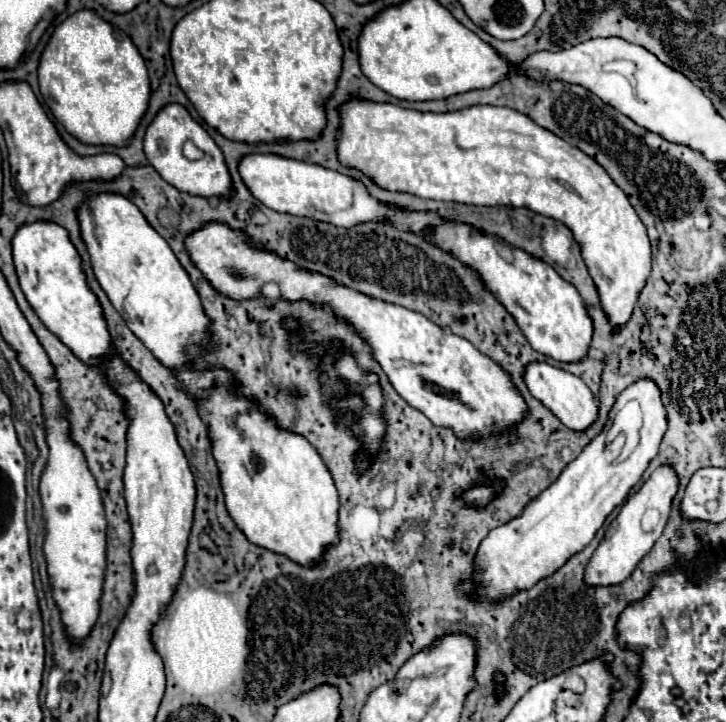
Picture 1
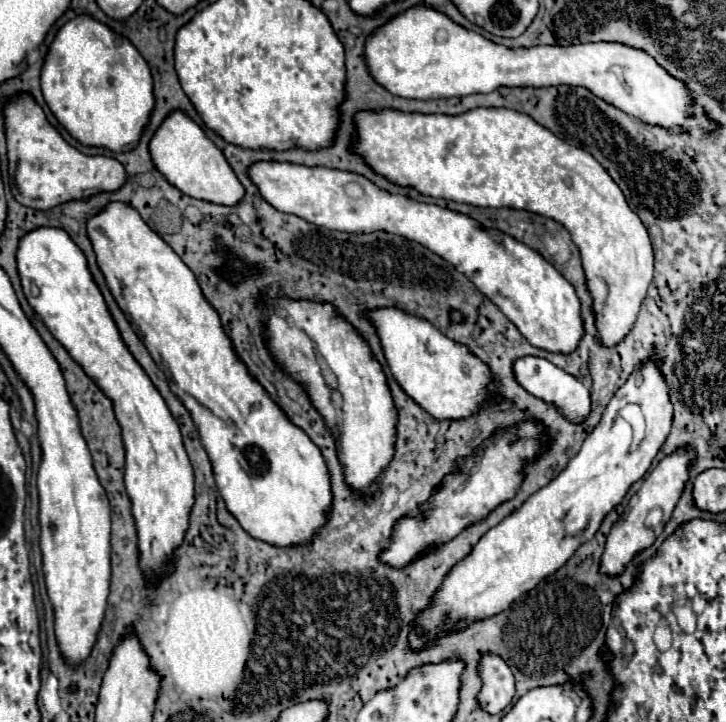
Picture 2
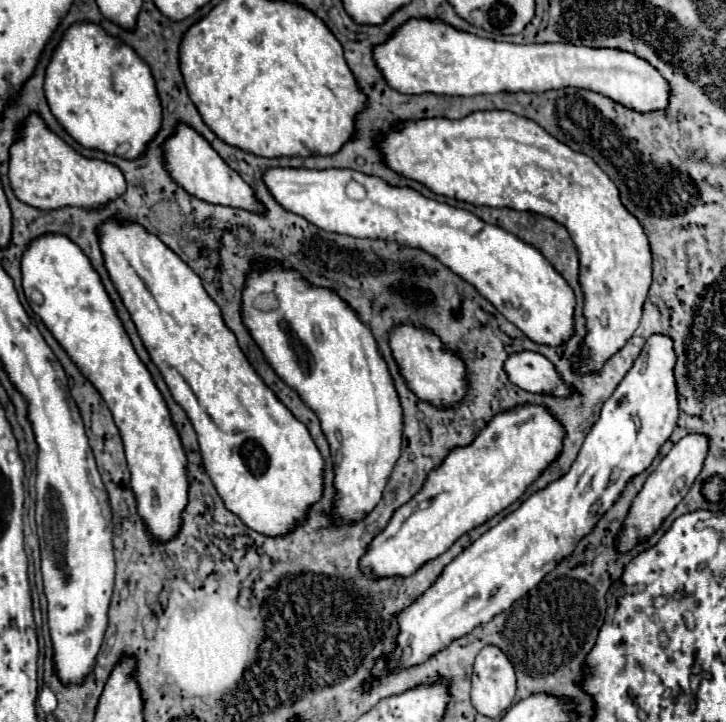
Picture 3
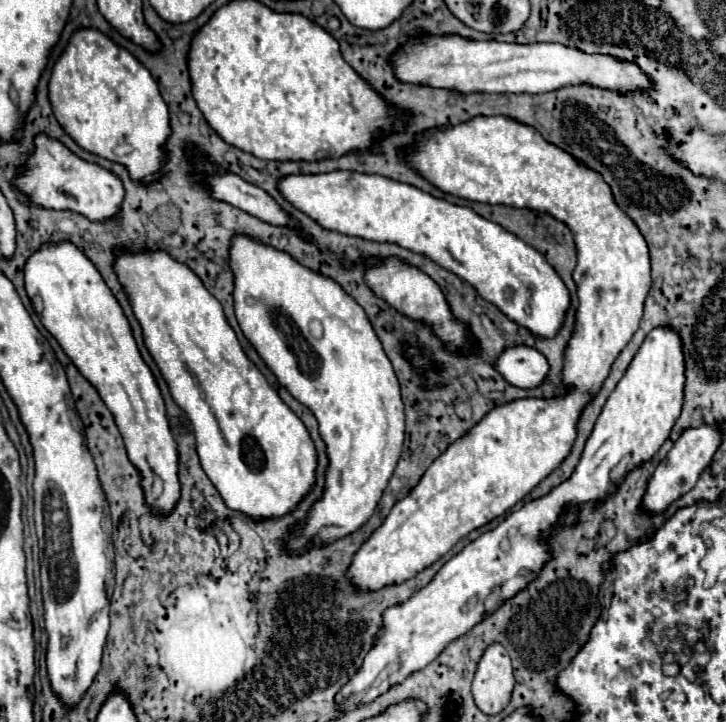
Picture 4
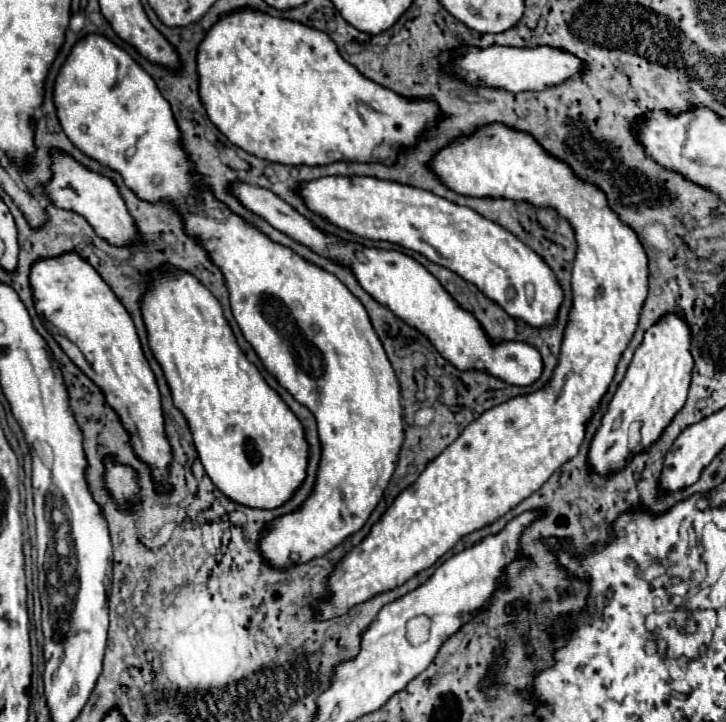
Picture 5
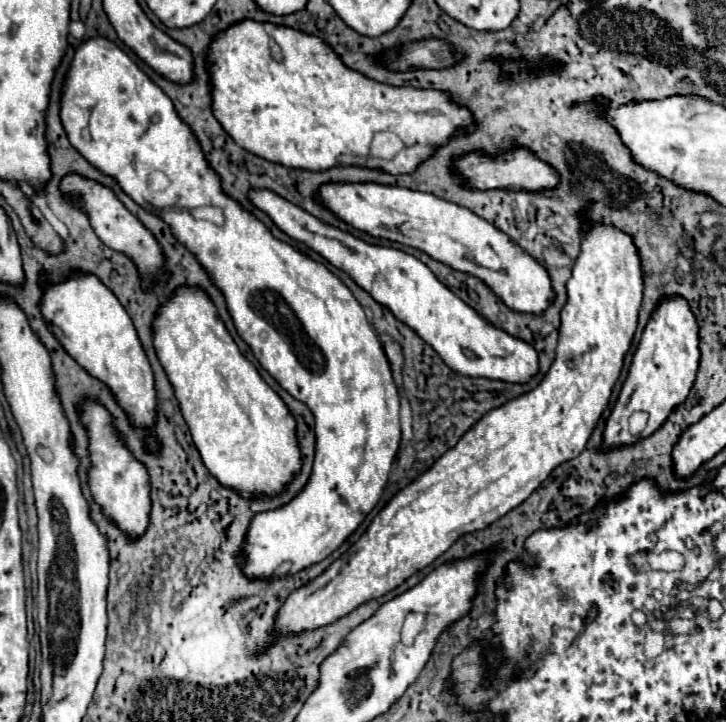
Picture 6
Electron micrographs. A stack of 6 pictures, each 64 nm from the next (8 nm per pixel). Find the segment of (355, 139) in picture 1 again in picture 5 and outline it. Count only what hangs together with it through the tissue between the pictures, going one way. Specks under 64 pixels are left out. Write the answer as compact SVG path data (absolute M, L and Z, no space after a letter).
M490 124L488 130L476 130L472 136L460 136L454 144L444 148L432 160L430 168L436 176L454 192L476 198L510 198L526 200L534 206L552 206L560 216L568 218L578 240L578 252L572 268L572 308L568 312L568 324L564 330L558 364L554 368L548 384L532 394L516 396L500 406L484 412L476 422L468 424L460 438L450 444L436 460L432 460L426 470L410 484L380 520L370 528L368 536L354 546L328 574L330 596L316 602L316 620L330 620L346 614L352 606L370 600L382 592L402 586L414 576L416 570L430 568L442 554L446 554L462 536L490 526L494 520L504 516L508 510L518 506L524 498L536 492L556 468L578 454L584 440L586 426L594 412L600 408L604 394L616 374L622 352L632 340L642 304L648 292L648 258L636 232L624 226L612 210L608 210L604 194L596 186L580 182L564 162L552 158L530 134L520 134L518 130L508 130L500 124Z

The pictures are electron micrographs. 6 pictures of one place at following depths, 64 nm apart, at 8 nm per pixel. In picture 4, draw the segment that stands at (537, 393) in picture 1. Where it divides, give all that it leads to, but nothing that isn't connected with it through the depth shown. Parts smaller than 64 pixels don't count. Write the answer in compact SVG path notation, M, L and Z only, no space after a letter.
M524 344L502 350L494 368L506 382L518 388L536 388L548 374L546 358L536 348Z

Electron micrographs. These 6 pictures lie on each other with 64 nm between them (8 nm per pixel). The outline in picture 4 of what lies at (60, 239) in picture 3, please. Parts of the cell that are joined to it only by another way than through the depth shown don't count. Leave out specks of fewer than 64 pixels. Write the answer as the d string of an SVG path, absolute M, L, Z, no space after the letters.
M60 242L60 244L48 244L42 246L36 254L32 254L24 268L24 280L26 280L26 292L32 298L34 310L40 316L44 328L58 340L62 350L68 354L68 358L74 362L74 366L80 370L80 374L100 392L104 404L114 414L116 424L124 436L128 456L132 464L142 474L142 486L144 494L148 498L148 504L158 514L172 512L172 506L176 506L180 496L180 482L178 482L178 452L176 442L170 432L166 408L162 394L156 386L156 380L148 368L148 364L142 360L136 340L132 336L132 326L120 308L118 300L102 280L100 272L94 268L94 264L76 248L72 242Z

